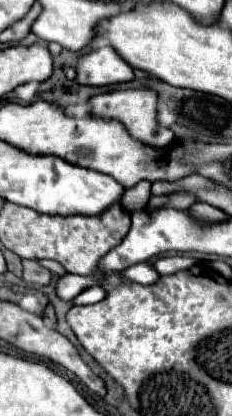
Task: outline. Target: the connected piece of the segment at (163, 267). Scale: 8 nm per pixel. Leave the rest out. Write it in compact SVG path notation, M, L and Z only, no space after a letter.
M168 256L168 258L160 258L160 260L154 264L154 270L156 270L160 276L168 276L168 274L176 274L176 272L180 272L180 270L190 268L194 262L196 262L194 258Z

